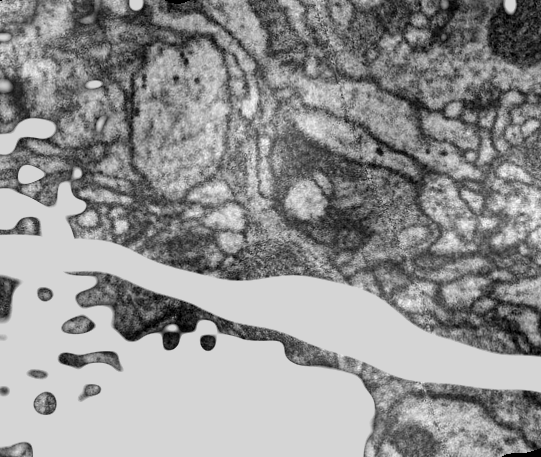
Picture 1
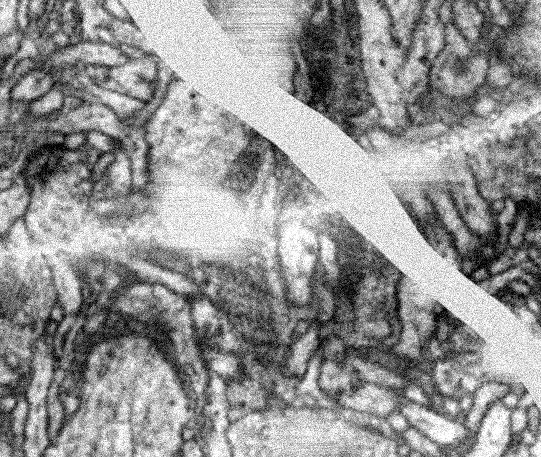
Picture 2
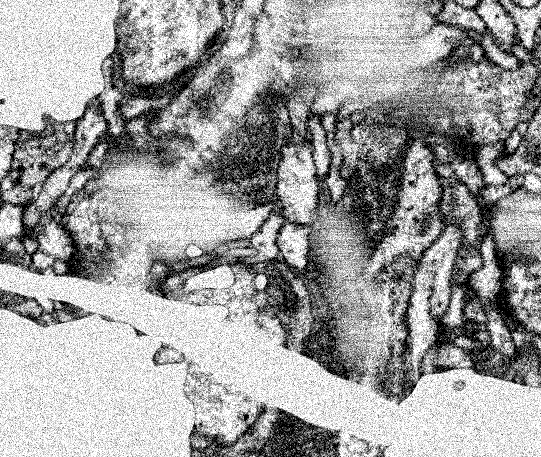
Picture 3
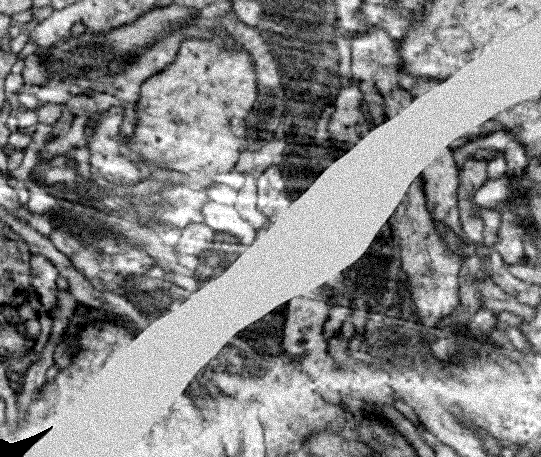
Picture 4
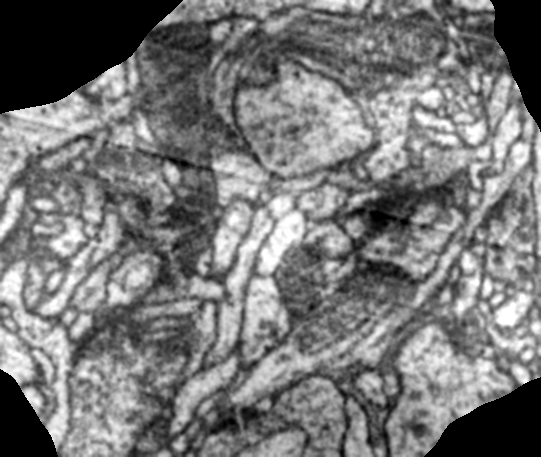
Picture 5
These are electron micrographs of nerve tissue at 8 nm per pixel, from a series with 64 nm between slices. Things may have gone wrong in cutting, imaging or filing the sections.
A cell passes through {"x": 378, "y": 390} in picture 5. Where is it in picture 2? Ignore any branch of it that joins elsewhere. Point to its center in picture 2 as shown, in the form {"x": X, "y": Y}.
{"x": 192, "y": 456}

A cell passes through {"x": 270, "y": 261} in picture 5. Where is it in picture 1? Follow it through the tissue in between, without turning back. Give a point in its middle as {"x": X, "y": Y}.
{"x": 229, "y": 216}

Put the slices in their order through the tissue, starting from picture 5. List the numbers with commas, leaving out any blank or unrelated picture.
5, 4, 3, 2, 1

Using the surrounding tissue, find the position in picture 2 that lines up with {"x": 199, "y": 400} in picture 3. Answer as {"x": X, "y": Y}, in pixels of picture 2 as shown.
{"x": 191, "y": 106}

